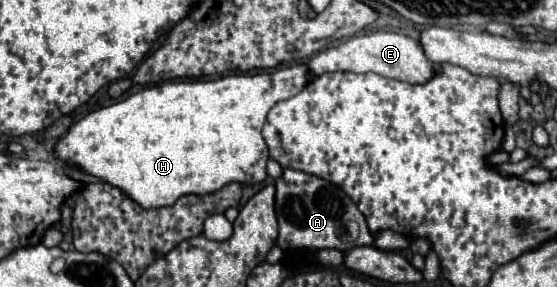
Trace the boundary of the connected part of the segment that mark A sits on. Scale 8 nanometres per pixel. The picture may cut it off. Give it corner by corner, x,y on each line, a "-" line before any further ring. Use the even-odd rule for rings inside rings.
285,169
283,175
275,181
275,187
277,187
275,211
277,211
277,219
279,219
277,245
283,251
291,251
291,249
349,251
353,247
373,245
373,233
369,233
363,213
357,209
353,199
349,195
345,195
333,183
329,183
321,177
297,171
297,169
-
349,221
355,221
359,225
359,235
353,241
347,241
349,239
349,235
347,235

